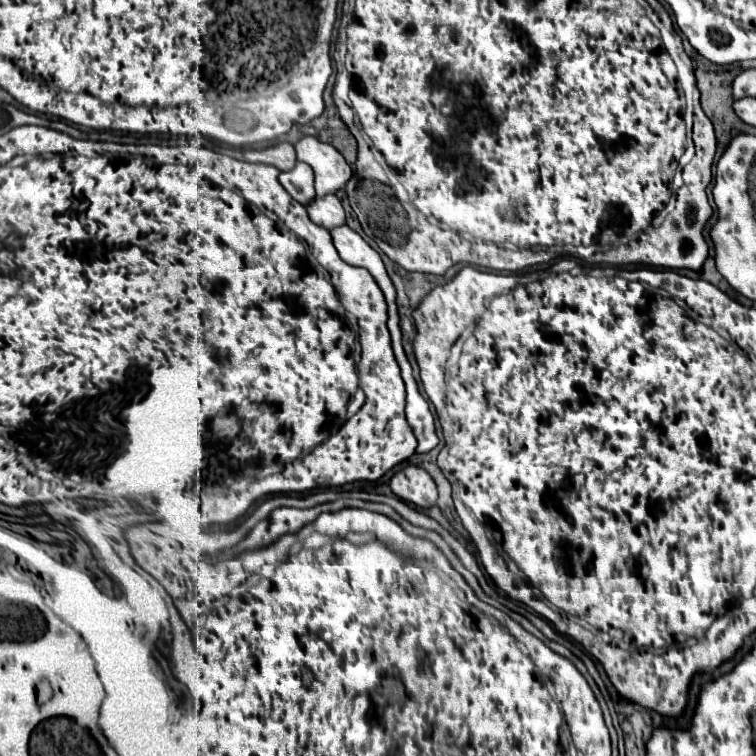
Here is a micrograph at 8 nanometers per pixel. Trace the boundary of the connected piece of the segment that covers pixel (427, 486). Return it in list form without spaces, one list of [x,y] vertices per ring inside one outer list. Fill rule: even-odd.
[[[404,467],[390,479],[392,493],[406,501],[416,505],[418,509],[428,509],[436,505],[438,489],[434,479],[420,467]]]

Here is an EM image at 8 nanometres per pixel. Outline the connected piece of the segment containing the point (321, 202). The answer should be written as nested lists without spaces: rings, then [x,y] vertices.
[[[316,195],[306,205],[306,213],[316,225],[326,227],[326,229],[344,225],[344,209],[342,209],[342,203],[338,201],[336,195],[324,195],[324,197]]]

